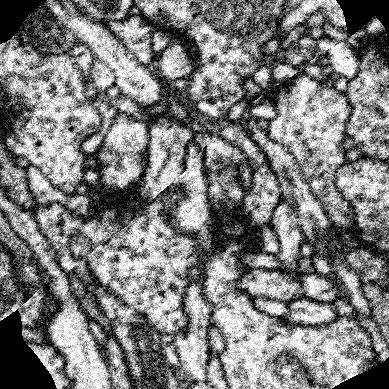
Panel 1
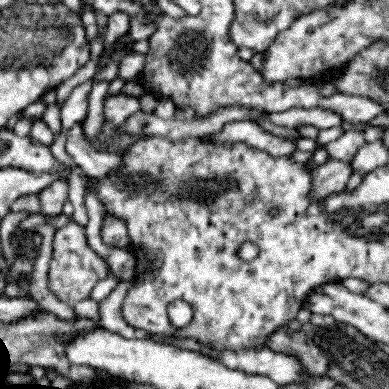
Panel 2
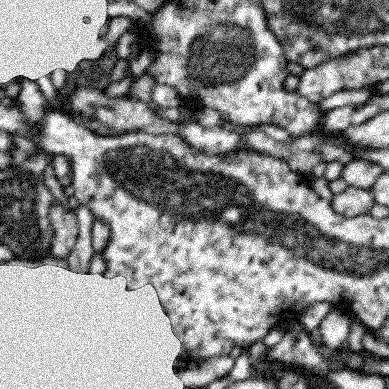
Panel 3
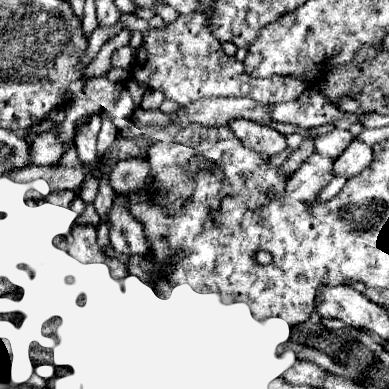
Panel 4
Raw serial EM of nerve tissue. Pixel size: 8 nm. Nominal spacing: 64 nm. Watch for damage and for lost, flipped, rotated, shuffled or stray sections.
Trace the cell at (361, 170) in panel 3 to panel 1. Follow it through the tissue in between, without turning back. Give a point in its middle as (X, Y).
(316, 288)

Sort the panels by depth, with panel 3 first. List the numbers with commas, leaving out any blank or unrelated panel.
3, 2, 4, 1

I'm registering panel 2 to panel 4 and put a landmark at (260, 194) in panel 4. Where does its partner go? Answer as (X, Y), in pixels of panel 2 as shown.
(249, 188)

